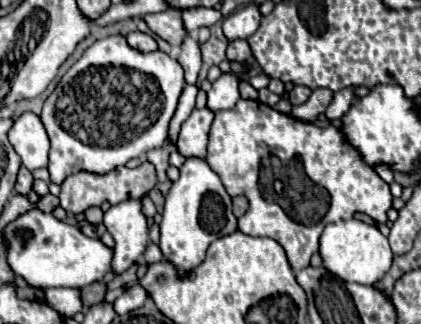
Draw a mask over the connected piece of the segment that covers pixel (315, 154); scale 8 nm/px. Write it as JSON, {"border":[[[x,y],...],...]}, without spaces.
{"border":[[[238,100],[234,108],[214,114],[206,162],[220,176],[230,196],[244,194],[250,202],[248,212],[238,220],[238,228],[250,236],[268,236],[280,242],[288,254],[294,272],[306,268],[314,252],[318,252],[318,238],[326,224],[350,220],[354,212],[364,212],[380,224],[386,224],[386,210],[392,206],[388,184],[362,162],[358,152],[342,140],[338,128],[318,128],[288,114],[276,112],[258,100]]]}

